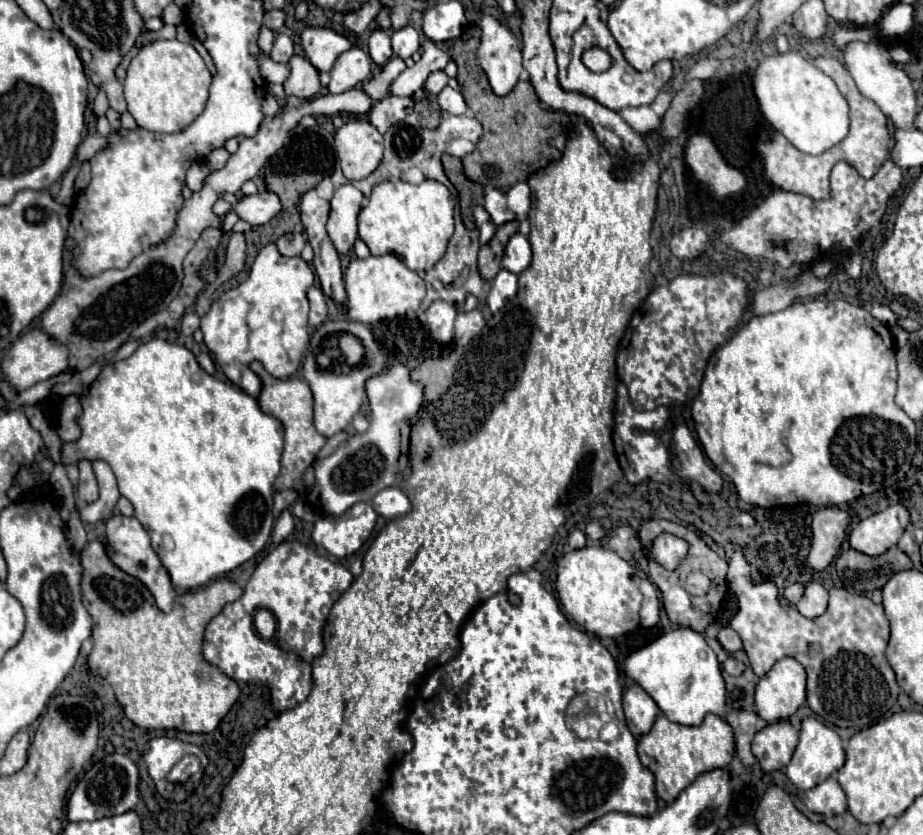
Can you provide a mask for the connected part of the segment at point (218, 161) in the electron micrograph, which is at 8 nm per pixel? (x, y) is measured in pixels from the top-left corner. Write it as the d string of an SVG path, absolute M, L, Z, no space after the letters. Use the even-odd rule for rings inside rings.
M220 147L220 149L212 149L208 155L206 155L206 159L204 159L204 165L208 167L208 169L218 169L218 167L224 167L224 163L226 163L226 159L228 159L230 155L226 153L226 149L224 147Z

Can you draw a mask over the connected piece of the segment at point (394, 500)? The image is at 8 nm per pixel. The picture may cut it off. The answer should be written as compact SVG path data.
M388 487L372 499L372 507L378 511L378 515L392 519L392 517L408 513L410 511L410 501L408 501L406 493L400 491L398 487Z

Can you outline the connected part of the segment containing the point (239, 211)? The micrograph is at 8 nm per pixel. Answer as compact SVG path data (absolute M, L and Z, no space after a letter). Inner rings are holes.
M270 191L256 195L242 195L242 197L236 197L234 193L226 193L222 197L232 205L232 211L250 225L264 225L280 211L280 199L276 193Z

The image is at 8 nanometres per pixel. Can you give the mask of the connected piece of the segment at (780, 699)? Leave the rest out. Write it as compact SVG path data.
M780 659L756 685L756 713L764 721L794 715L806 703L806 671L796 659Z

